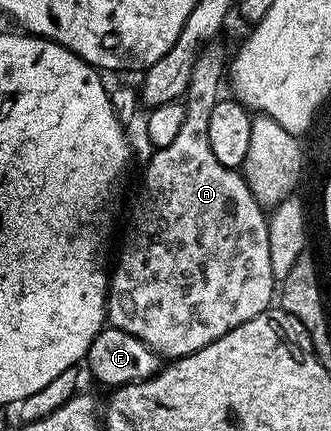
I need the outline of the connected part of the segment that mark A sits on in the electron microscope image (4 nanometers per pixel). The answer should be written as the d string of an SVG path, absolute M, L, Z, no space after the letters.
M220 42L204 45L194 62L188 91L182 97L185 110L182 126L179 127L178 134L175 135L174 142L171 142L170 146L157 148L151 153L153 156L149 158L148 165L144 168L144 185L141 186L140 197L132 208L132 221L128 224L128 233L124 236L120 257L117 260L115 257L108 281L107 323L118 330L126 330L126 334L134 334L134 338L146 342L146 346L153 348L162 358L189 356L192 352L202 350L202 346L210 346L210 342L222 338L222 334L234 330L234 326L242 326L242 322L250 322L250 318L255 318L257 314L262 314L273 307L274 293L278 288L278 278L270 266L270 234L265 209L260 207L254 194L250 194L250 186L245 182L243 175L235 168L222 166L222 162L218 162L218 158L214 155L214 150L210 150L210 114L214 114L214 106L222 98L220 79L223 76L225 79L226 56L224 60L223 46Z

